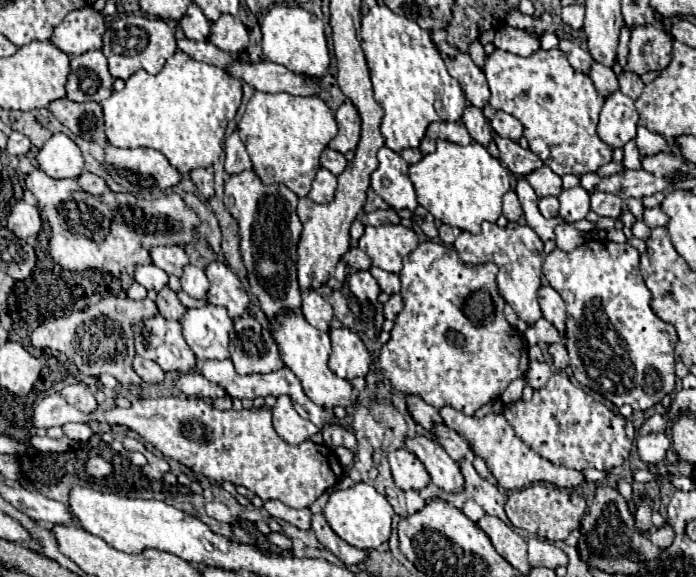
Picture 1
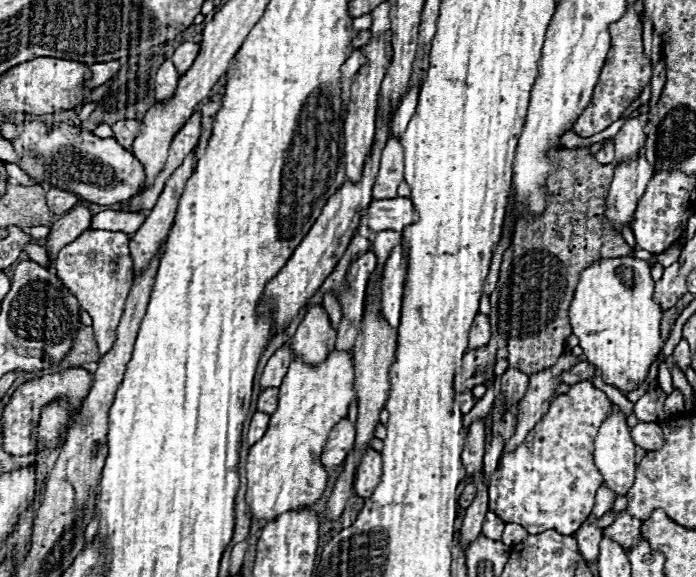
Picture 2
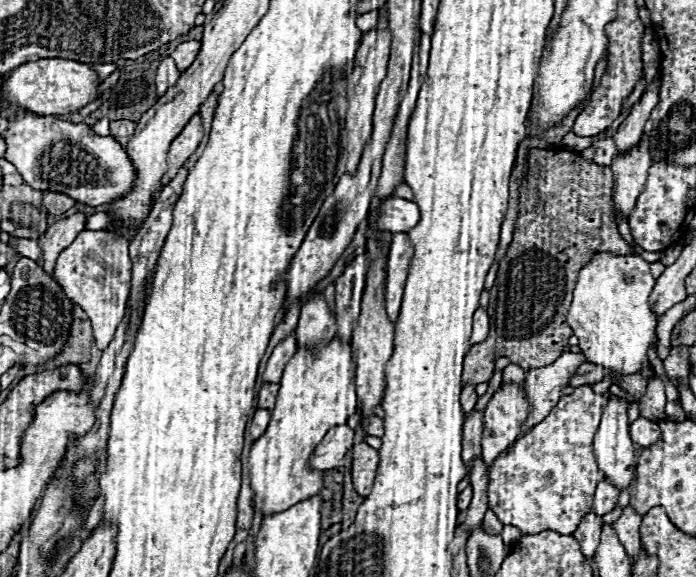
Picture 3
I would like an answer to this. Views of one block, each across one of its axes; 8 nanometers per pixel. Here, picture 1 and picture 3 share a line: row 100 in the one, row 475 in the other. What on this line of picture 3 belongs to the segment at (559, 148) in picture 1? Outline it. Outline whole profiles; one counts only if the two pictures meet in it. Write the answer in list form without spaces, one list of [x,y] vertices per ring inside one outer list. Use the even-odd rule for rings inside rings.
[[[590,384],[562,396],[550,414],[524,438],[504,450],[490,468],[490,510],[502,524],[518,526],[524,534],[554,530],[572,534],[578,522],[590,512],[594,492],[604,474],[598,470],[592,440],[598,430],[608,398],[596,394]]]

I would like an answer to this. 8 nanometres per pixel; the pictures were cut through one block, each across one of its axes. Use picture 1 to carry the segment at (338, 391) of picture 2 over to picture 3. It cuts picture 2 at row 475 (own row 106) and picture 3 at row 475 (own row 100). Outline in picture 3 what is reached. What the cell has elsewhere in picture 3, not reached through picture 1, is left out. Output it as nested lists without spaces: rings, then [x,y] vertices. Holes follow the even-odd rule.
[[[334,338],[332,344],[322,346],[318,356],[312,356],[308,350],[296,350],[294,358],[286,364],[272,420],[266,432],[252,444],[248,456],[256,512],[264,516],[284,512],[322,492],[322,472],[312,470],[308,462],[326,432],[338,424],[346,424],[348,416],[358,408],[354,368],[356,364],[350,344],[342,344],[338,338]]]

